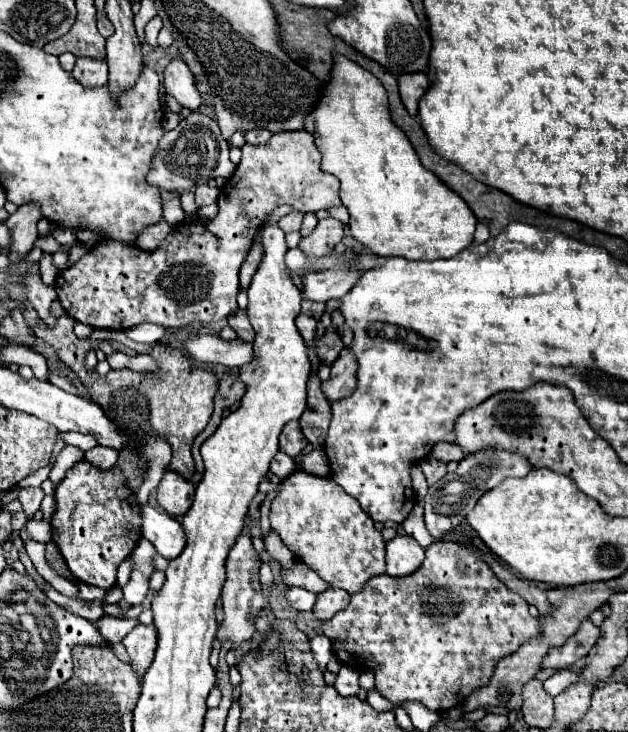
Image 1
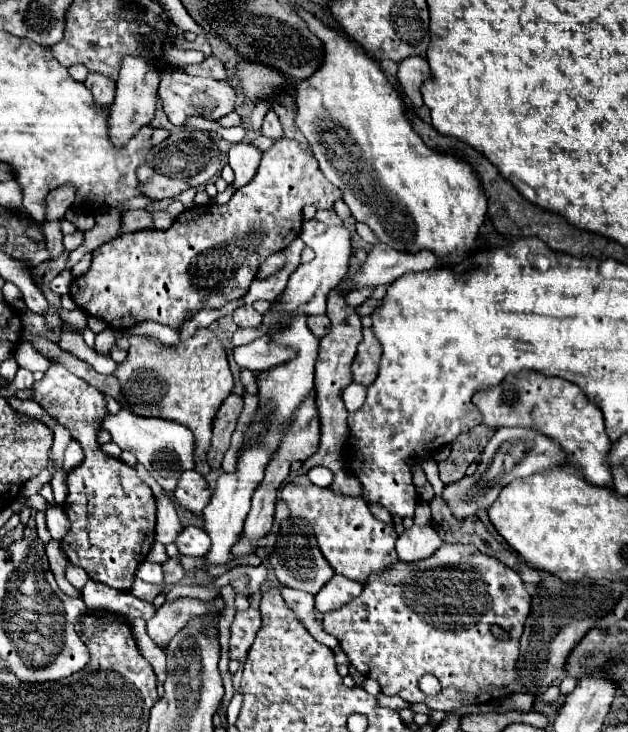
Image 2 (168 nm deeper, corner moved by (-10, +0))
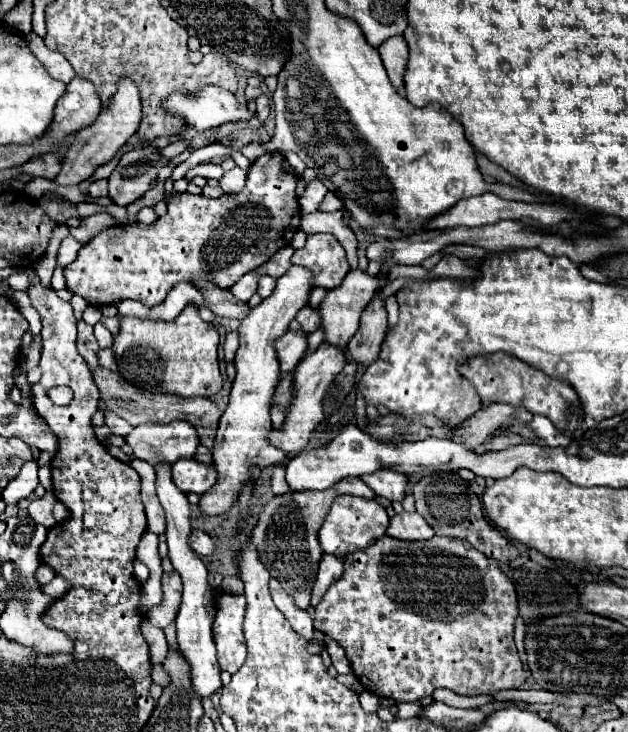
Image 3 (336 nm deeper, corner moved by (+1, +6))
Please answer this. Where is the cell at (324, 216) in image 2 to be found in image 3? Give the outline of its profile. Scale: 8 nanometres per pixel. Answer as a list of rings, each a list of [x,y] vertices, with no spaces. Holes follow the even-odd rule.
[[[326,193],[326,197],[324,197],[324,201],[322,201],[322,205],[320,205],[320,209],[322,211],[338,211],[338,209],[342,209],[342,201],[334,195],[334,193]]]

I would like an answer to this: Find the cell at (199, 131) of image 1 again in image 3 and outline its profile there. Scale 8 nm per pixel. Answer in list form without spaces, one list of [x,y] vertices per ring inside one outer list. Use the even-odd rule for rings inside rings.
[[[140,147],[122,155],[108,177],[108,197],[116,205],[130,205],[150,189],[150,183],[156,181],[158,171],[166,163],[168,159],[162,159],[160,151],[154,147]]]

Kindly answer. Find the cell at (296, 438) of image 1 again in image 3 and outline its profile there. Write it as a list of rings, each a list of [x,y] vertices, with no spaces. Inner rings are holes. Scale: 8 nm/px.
[[[322,343],[316,351],[304,355],[302,361],[298,363],[298,367],[294,371],[294,379],[296,379],[294,401],[290,405],[290,411],[286,413],[284,429],[282,431],[272,429],[272,435],[270,435],[270,443],[278,445],[278,449],[282,449],[288,457],[294,457],[302,449],[306,449],[314,431],[316,431],[316,427],[326,419],[322,401],[324,401],[334,377],[342,371],[344,363],[346,363],[344,351],[340,351],[336,345],[328,345],[328,343]]]

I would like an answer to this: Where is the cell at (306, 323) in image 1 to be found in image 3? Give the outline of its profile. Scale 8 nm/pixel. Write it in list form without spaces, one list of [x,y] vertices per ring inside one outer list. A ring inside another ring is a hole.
[[[302,307],[298,311],[296,319],[302,325],[302,331],[306,331],[306,333],[312,333],[312,331],[316,331],[320,327],[320,315],[312,307]]]

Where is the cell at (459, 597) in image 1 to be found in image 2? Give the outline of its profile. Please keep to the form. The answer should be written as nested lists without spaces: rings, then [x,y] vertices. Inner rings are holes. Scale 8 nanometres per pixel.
[[[443,543],[431,557],[423,559],[423,563],[395,563],[391,571],[379,575],[379,579],[371,579],[357,599],[337,611],[325,613],[323,629],[337,637],[351,665],[361,675],[379,681],[385,695],[399,695],[409,703],[425,703],[431,709],[449,713],[467,705],[485,705],[505,699],[517,689],[515,661],[519,657],[519,637],[529,611],[531,595],[513,569],[505,567],[495,557],[479,553],[477,547]],[[491,625],[503,627],[511,639],[495,639],[489,631]],[[427,673],[441,683],[441,691],[433,697],[419,689],[419,679]]]

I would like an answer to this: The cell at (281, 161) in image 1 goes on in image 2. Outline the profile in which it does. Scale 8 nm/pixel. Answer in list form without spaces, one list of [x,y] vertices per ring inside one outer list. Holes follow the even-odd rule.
[[[281,137],[273,147],[263,151],[257,175],[251,183],[237,189],[229,203],[205,207],[195,205],[183,211],[167,231],[147,229],[125,233],[101,245],[93,251],[89,271],[83,277],[73,279],[69,295],[81,311],[105,321],[119,333],[141,321],[157,321],[179,331],[183,323],[201,309],[221,309],[223,305],[245,297],[259,265],[271,253],[285,249],[299,235],[303,207],[315,205],[315,209],[331,209],[337,199],[343,199],[343,191],[325,179],[311,145],[303,149],[299,141]]]

